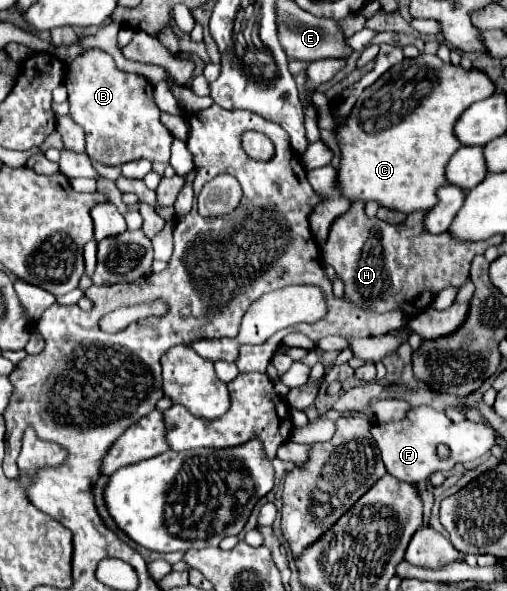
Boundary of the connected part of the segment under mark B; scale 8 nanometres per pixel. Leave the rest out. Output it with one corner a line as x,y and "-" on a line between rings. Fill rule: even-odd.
93,49
69,65
65,79
69,91
69,117
85,129
87,155
103,165
123,165
137,159
169,163
171,133
161,123
161,109
153,97
153,85
142,75
119,71
113,57

